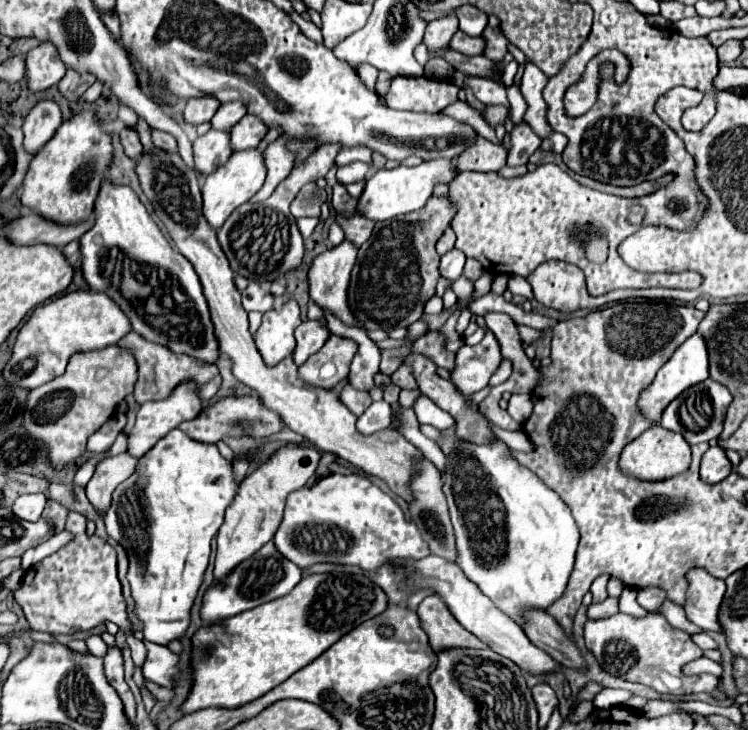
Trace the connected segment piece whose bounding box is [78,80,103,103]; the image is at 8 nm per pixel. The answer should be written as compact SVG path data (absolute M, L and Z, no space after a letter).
M96 81L88 90L80 97L78 103L92 103L102 93L103 84L100 81Z

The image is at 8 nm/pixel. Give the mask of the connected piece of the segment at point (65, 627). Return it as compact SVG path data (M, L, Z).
M78 512L68 514L66 530L74 534L74 538L58 552L46 556L40 564L30 568L20 582L20 588L14 590L14 600L20 604L30 630L70 634L70 630L90 630L104 622L130 628L116 574L114 548L98 536L86 536L86 518Z

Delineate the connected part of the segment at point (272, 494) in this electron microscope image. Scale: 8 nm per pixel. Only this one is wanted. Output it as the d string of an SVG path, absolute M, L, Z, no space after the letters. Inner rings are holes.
M290 444L286 448L280 448L264 466L260 466L254 474L242 480L240 492L236 494L236 500L228 506L224 524L218 530L216 544L216 564L214 564L214 580L224 582L226 576L244 560L248 560L254 552L258 552L266 542L272 540L276 528L280 526L286 496L302 486L314 476L314 470L320 462L322 454L310 448L300 448L296 444Z

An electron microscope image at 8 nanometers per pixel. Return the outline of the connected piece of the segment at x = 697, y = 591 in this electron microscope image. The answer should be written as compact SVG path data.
M692 568L692 572L688 572L688 584L688 600L684 606L688 620L698 624L702 630L724 632L718 620L720 604L726 592L724 580L708 576L702 568Z

